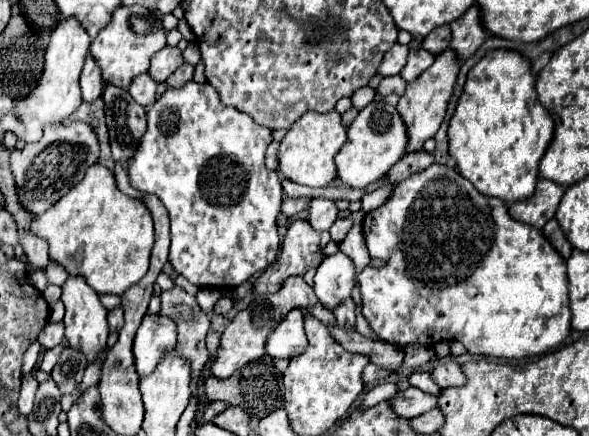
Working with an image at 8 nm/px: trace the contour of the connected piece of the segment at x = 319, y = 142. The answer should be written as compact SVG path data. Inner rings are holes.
M333 109L331 113L307 111L299 121L289 129L279 147L279 171L285 179L291 179L307 187L327 187L337 177L335 155L347 141L347 127L341 121L341 115Z

